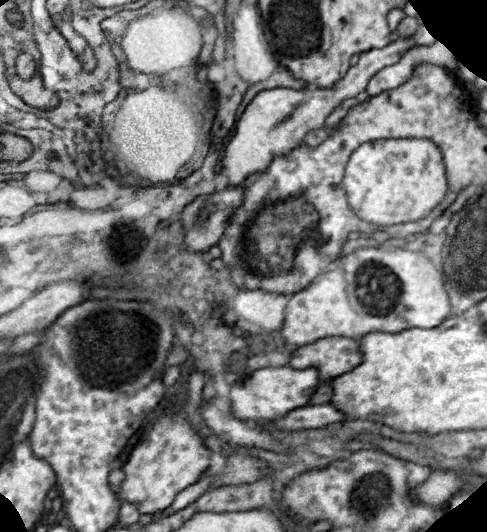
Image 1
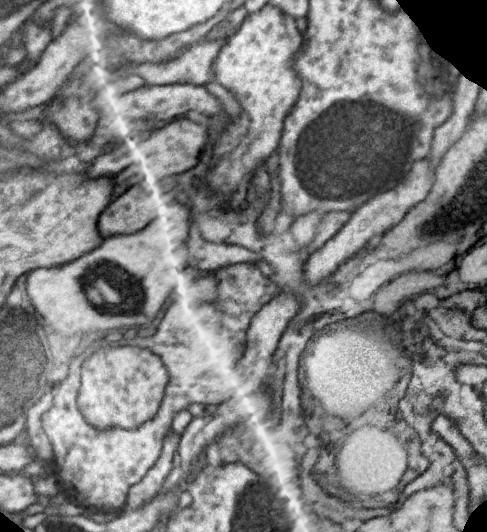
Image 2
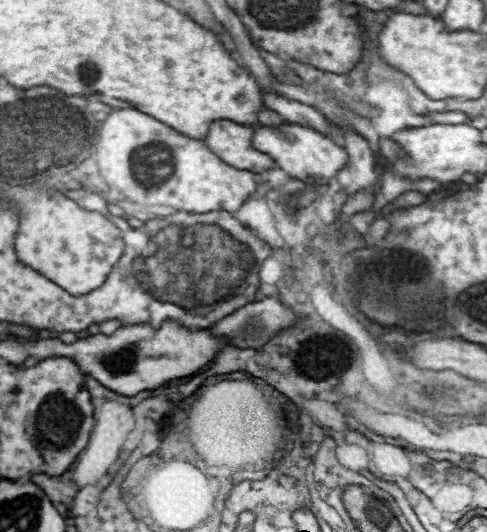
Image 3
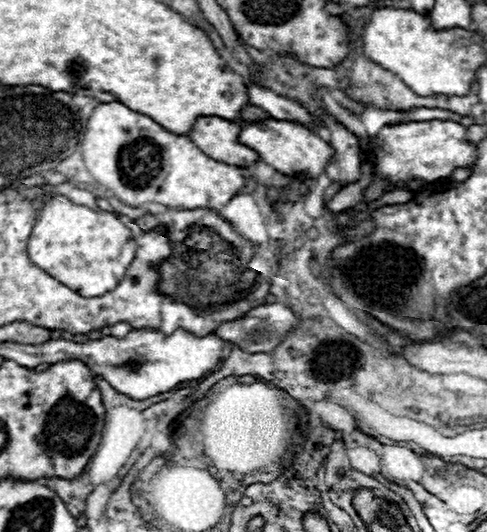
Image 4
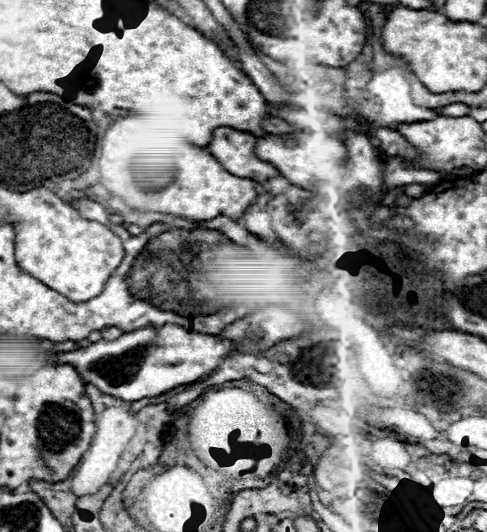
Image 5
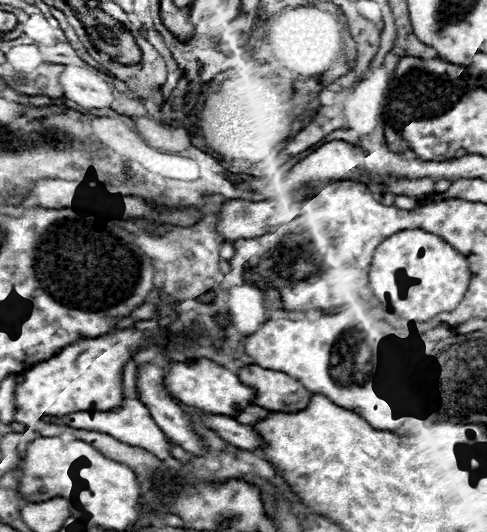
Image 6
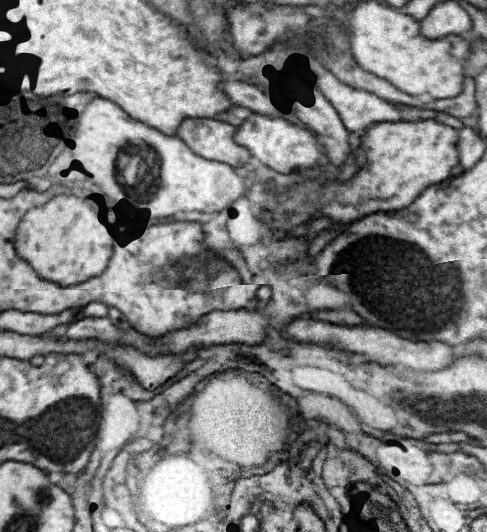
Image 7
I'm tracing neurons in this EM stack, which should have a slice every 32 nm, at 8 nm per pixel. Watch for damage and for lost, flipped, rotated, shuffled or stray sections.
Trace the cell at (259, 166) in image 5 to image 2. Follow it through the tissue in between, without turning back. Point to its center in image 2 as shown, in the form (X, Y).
(130, 213)

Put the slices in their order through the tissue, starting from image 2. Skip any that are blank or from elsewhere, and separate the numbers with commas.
2, 7, 6, 1, 4, 3, 5

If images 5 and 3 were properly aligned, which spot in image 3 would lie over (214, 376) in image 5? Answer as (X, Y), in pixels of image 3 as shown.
(214, 369)

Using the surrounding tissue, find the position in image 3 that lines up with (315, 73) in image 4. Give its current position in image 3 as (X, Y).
(327, 76)

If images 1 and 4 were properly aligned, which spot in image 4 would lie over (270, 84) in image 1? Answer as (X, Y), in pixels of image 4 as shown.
(124, 398)

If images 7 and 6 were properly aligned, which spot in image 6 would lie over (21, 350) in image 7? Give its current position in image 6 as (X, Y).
(479, 163)

